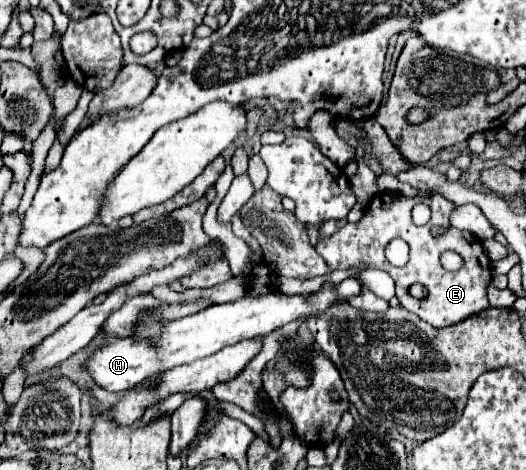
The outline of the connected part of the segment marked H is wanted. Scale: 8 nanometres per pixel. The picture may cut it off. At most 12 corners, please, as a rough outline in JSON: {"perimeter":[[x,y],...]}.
{"perimeter":[[347,277],[309,295],[243,295],[113,339],[87,361],[107,391],[265,337],[361,295]]}

